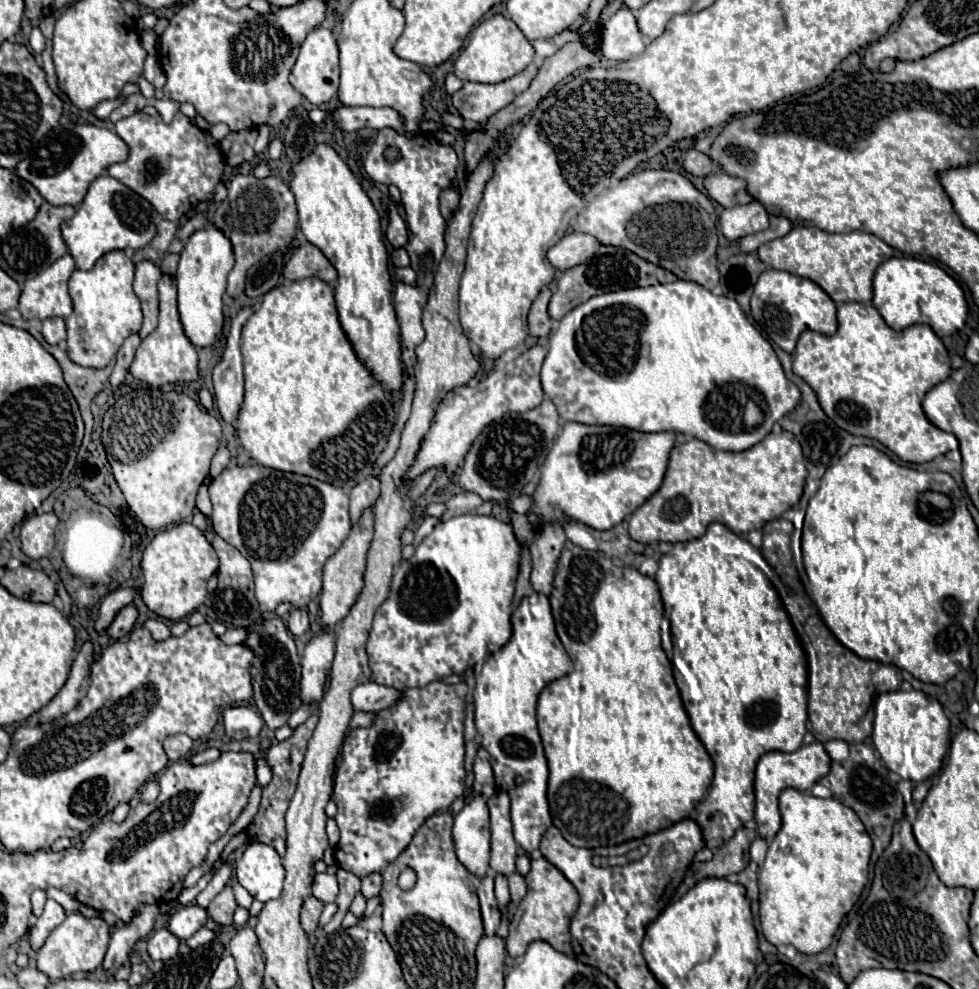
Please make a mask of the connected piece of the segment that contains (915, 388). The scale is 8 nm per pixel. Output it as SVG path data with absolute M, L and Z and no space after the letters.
M847 302L837 308L839 328L835 336L823 336L813 330L805 330L799 336L795 354L793 354L793 372L803 378L813 392L817 392L817 400L825 414L849 434L867 436L879 440L893 454L897 454L903 462L929 462L941 454L959 448L957 438L937 426L933 426L925 414L921 412L921 400L935 384L945 380L951 372L949 354L941 342L941 338L927 324L915 324L901 332L889 328L877 308L871 303Z

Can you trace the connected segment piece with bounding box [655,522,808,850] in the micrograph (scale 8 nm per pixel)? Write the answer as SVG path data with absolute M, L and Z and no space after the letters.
M709 524L704 536L699 539L681 544L673 544L673 548L661 556L659 560L659 572L655 576L655 582L659 586L661 592L661 600L665 606L665 616L671 622L671 638L673 644L677 646L677 686L685 704L685 710L691 718L691 726L695 730L695 734L699 736L699 740L705 744L707 752L711 754L714 762L714 776L709 788L709 794L705 796L705 800L701 804L697 804L697 808L693 808L693 812L689 814L703 830L703 838L709 850L717 850L719 846L723 846L737 828L741 828L743 824L747 824L753 814L755 814L755 794L753 794L753 780L755 780L755 764L757 760L769 752L769 750L781 750L781 752L795 752L801 744L803 744L803 736L807 732L807 656L803 650L803 644L791 624L791 620L787 618L787 610L781 604L781 592L777 592L775 588L785 588L778 574L773 568L765 562L765 558L761 556L761 552L757 548L753 548L747 540L743 540L741 536L733 534L729 528L725 528L723 524Z

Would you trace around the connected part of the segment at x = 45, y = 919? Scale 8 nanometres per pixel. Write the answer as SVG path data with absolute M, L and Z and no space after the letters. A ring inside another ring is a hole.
M47 900L43 914L37 918L37 924L31 928L31 938L29 938L31 946L39 950L45 938L51 934L51 930L57 928L63 920L65 920L65 910L55 900Z

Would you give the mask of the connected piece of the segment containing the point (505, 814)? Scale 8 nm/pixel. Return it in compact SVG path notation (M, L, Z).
M497 792L487 804L491 812L491 868L509 876L515 872L517 858L517 844L513 840L509 818L509 794Z

